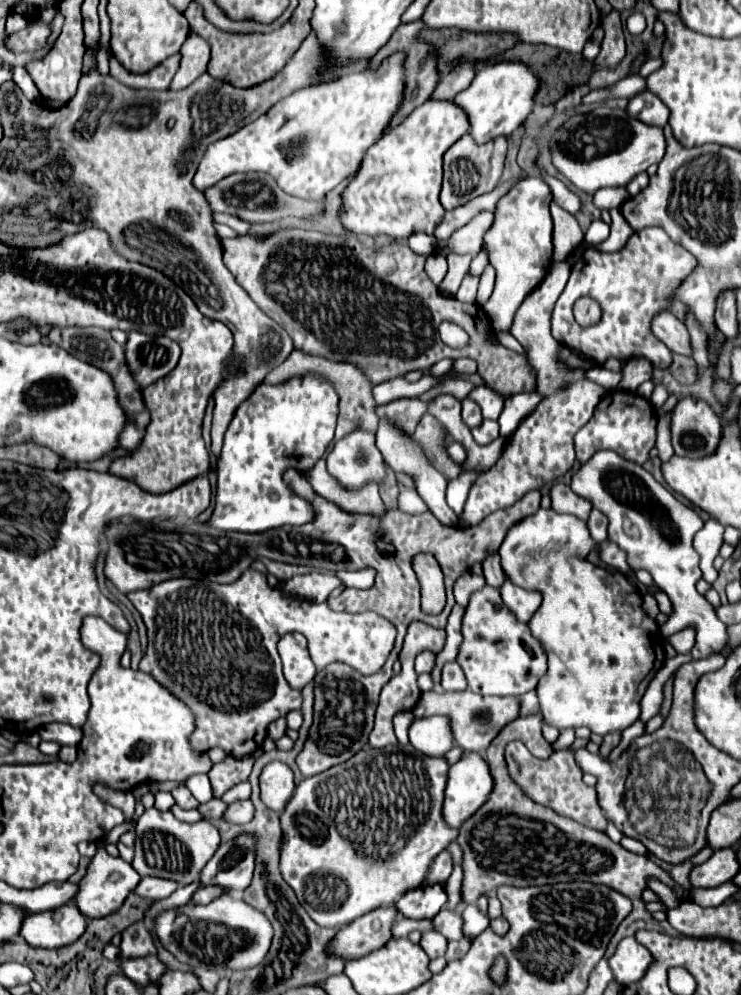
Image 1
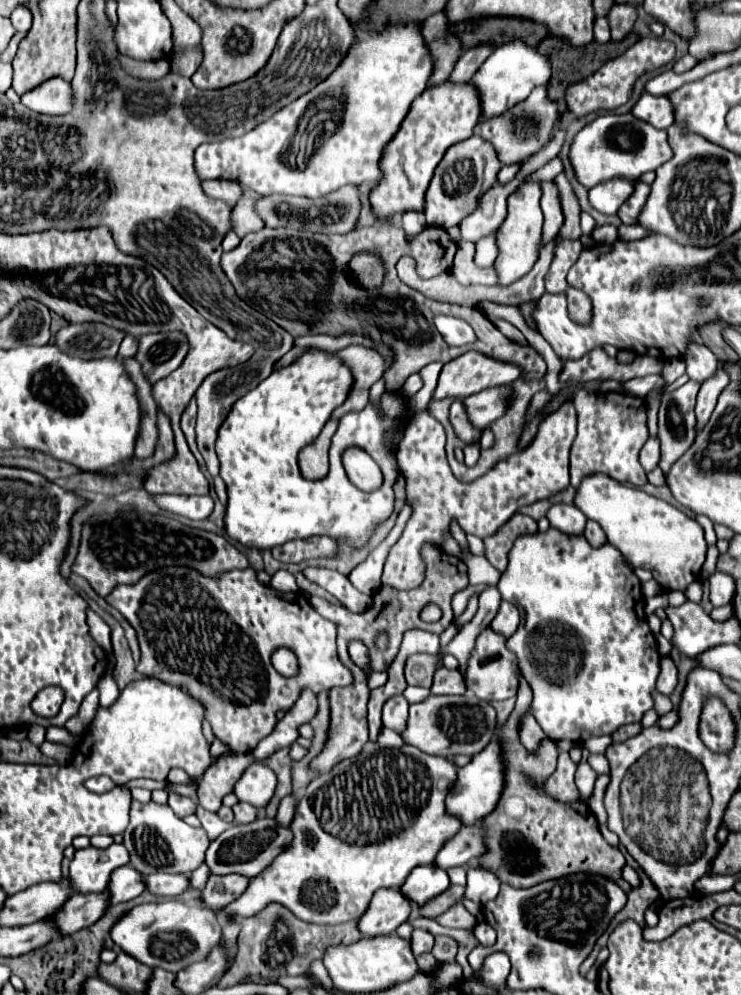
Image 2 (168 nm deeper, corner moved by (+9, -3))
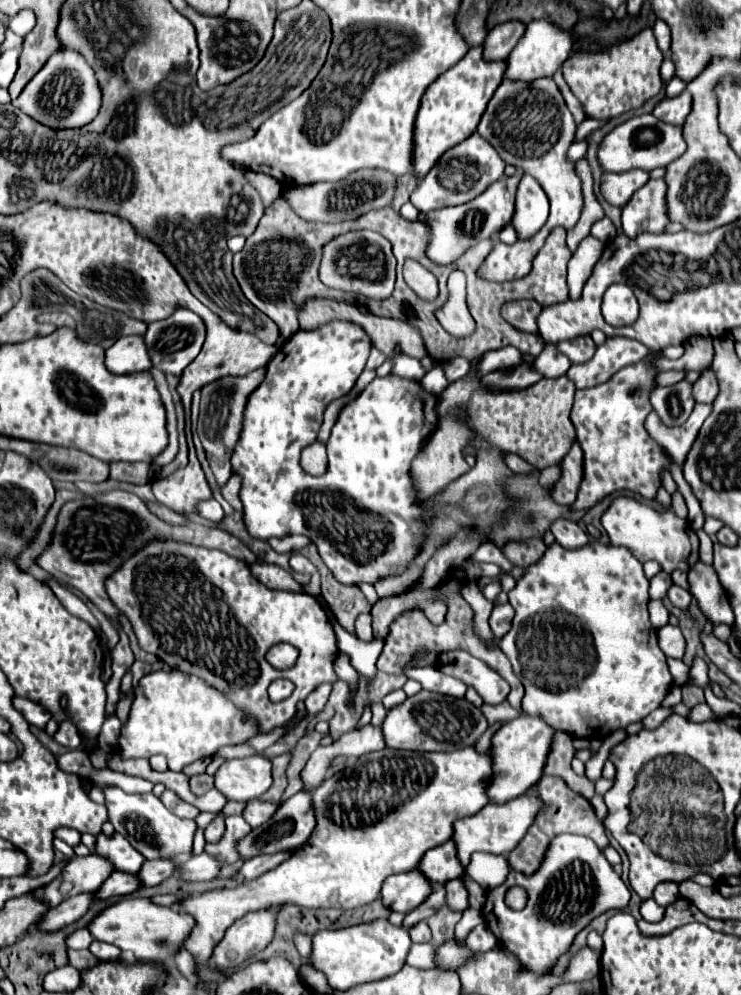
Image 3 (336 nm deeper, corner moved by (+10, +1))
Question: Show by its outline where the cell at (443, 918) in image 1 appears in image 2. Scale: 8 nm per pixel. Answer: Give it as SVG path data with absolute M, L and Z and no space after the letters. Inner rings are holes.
M459 901L459 905L449 907L443 915L439 915L435 919L439 925L443 927L451 927L451 929L471 929L475 925L475 917L463 907L463 903Z

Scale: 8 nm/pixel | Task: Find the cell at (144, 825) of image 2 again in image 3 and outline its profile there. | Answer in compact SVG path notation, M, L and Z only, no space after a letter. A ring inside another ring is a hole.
M106 787L104 793L110 823L114 825L116 833L126 837L130 845L146 859L178 859L192 855L192 839L196 831L196 823L192 819L180 819L170 813L154 793L130 795L118 787Z

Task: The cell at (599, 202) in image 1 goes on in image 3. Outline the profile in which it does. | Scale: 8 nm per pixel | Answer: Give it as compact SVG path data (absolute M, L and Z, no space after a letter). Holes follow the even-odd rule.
M628 171L628 173L604 173L600 179L600 193L614 207L624 207L636 189L640 189L648 181L648 173L644 171Z

